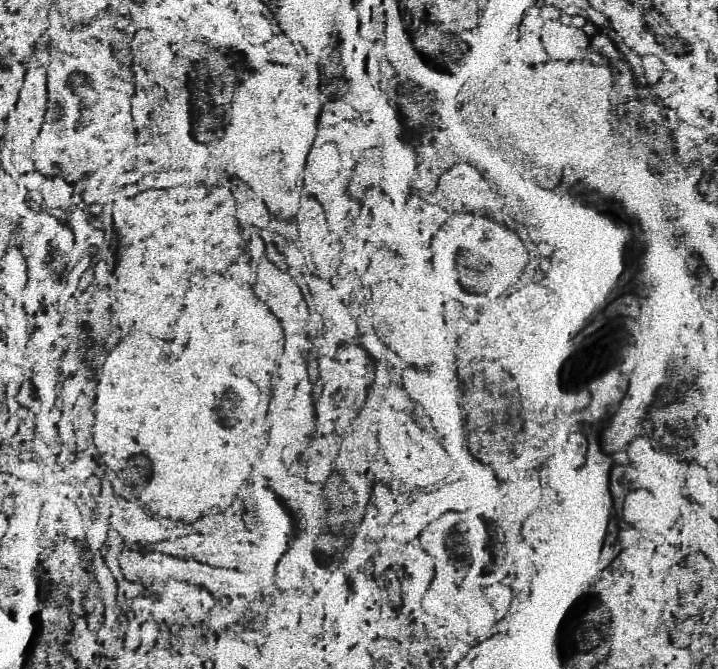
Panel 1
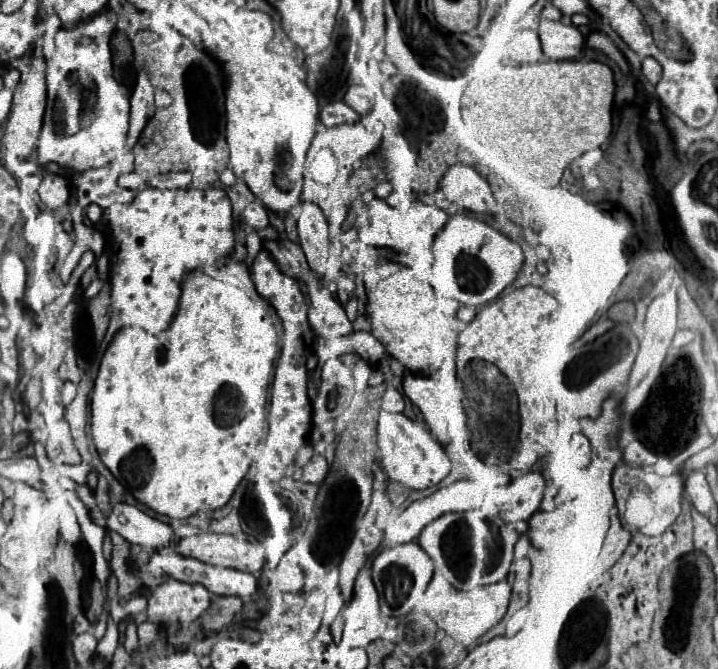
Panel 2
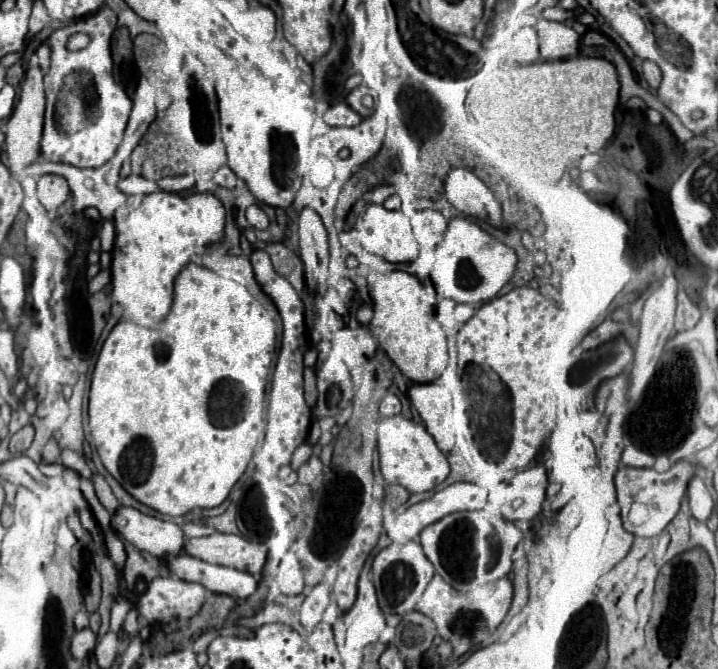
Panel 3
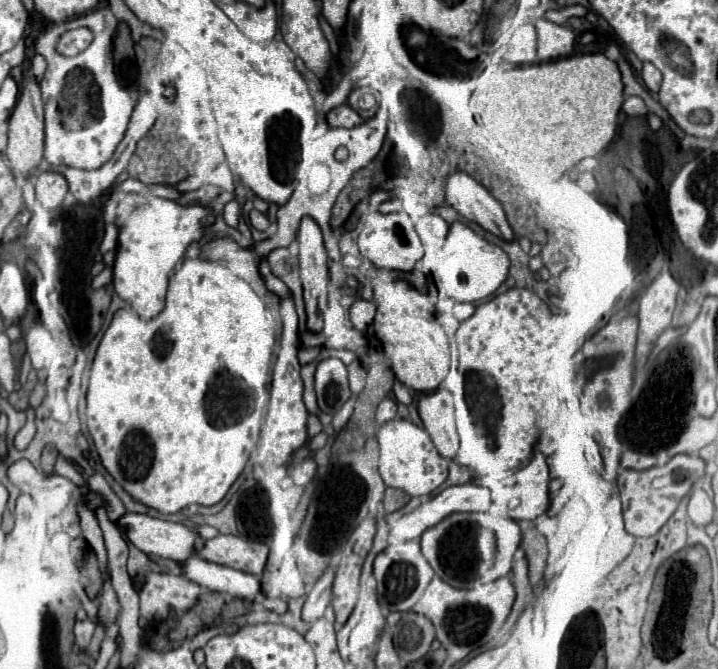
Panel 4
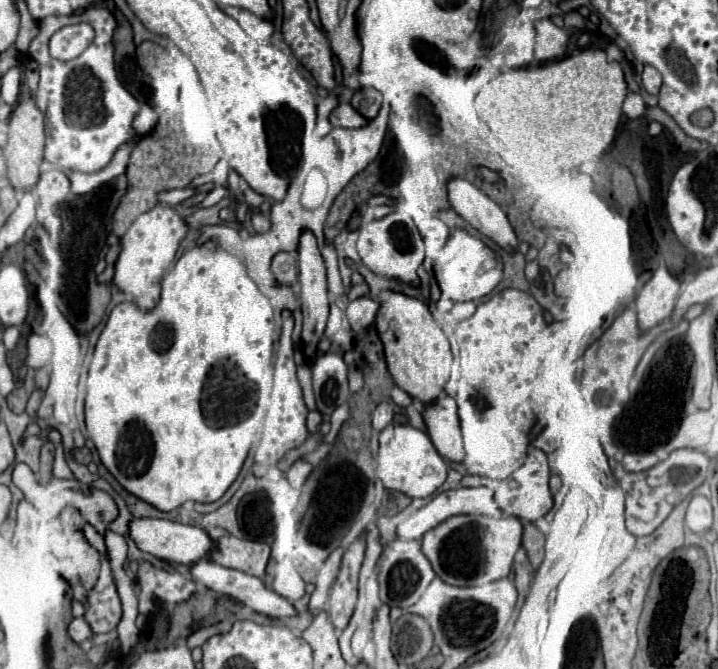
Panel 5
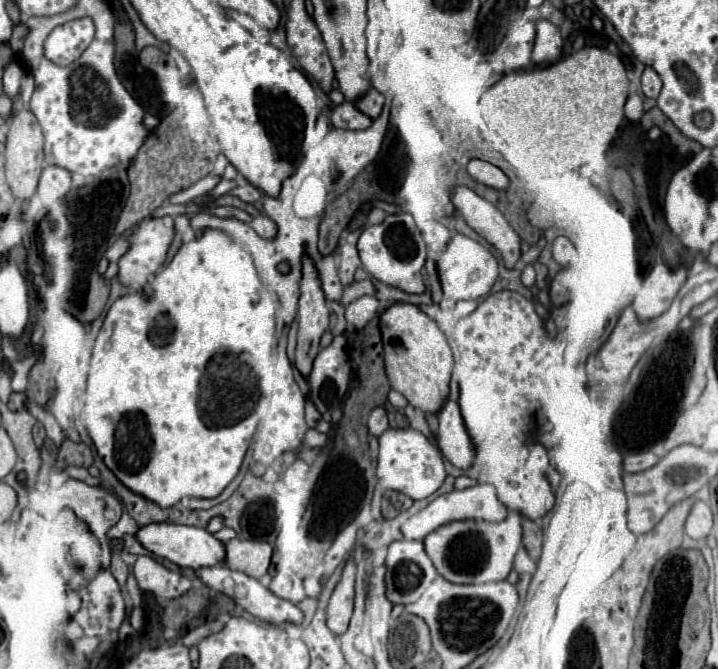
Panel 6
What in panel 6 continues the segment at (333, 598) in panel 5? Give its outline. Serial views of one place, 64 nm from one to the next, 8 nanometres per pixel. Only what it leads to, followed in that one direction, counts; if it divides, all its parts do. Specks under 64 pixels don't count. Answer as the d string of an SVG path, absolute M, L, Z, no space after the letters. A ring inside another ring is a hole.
M348 560L342 572L342 580L336 586L328 608L326 608L326 624L334 636L340 636L348 630L348 622L352 616L352 604L354 604L354 576L356 576L356 566L354 560Z

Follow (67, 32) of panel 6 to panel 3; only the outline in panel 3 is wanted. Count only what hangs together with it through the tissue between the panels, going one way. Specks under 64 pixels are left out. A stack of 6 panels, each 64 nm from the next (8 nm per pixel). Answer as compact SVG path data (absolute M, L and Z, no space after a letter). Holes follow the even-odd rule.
M78 32L78 34L72 34L72 36L68 38L66 48L68 48L68 50L82 50L82 48L88 46L88 42L90 42L90 36L84 34L84 32Z

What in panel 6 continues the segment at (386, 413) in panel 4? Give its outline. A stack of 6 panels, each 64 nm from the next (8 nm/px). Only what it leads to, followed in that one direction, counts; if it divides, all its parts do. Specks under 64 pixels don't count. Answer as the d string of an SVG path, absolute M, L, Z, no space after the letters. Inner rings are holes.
M374 408L368 418L368 430L372 436L380 436L388 428L388 418L384 408Z

